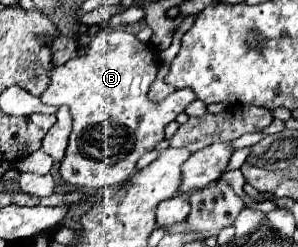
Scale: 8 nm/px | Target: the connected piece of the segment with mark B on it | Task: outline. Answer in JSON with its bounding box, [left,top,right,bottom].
[41,29,195,189]

